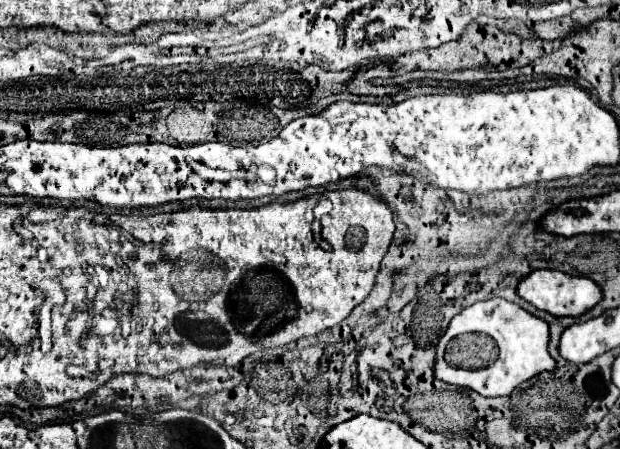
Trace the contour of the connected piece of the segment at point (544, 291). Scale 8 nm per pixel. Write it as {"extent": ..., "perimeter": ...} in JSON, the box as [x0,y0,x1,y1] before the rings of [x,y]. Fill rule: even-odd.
{"extent":[518,269,602,317],"perimeter":[[[552,269],[532,271],[528,277],[524,277],[522,283],[518,285],[518,295],[522,299],[526,299],[528,303],[532,303],[536,309],[552,313],[556,317],[562,317],[562,315],[578,317],[578,315],[586,313],[588,309],[592,309],[602,299],[602,293],[600,293],[600,287],[596,287],[596,281],[592,281],[588,277],[568,275],[562,271],[552,271]]]}

